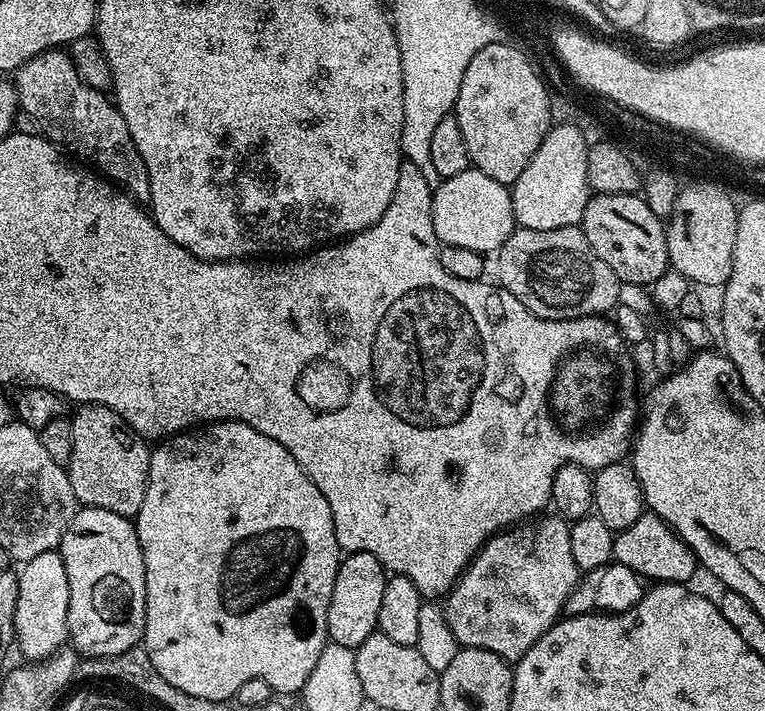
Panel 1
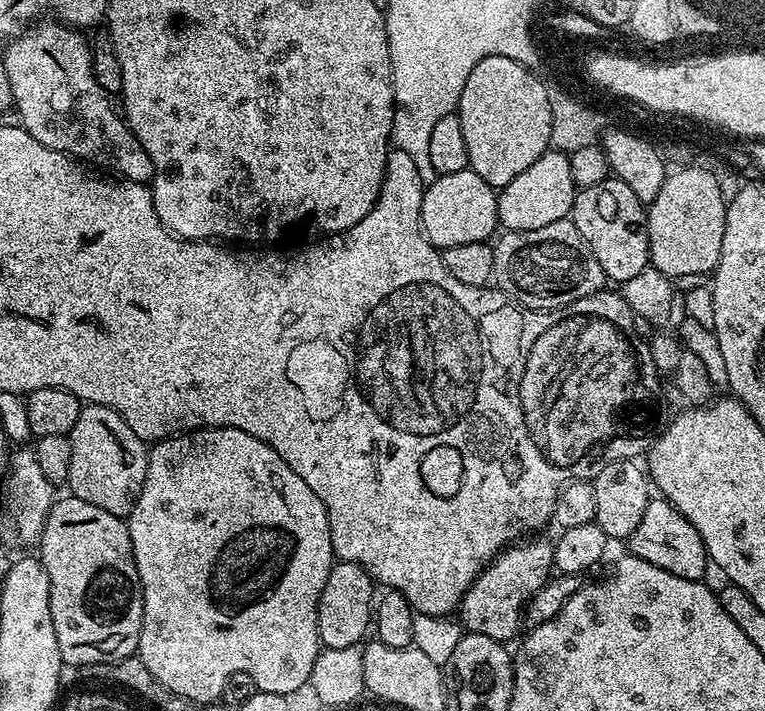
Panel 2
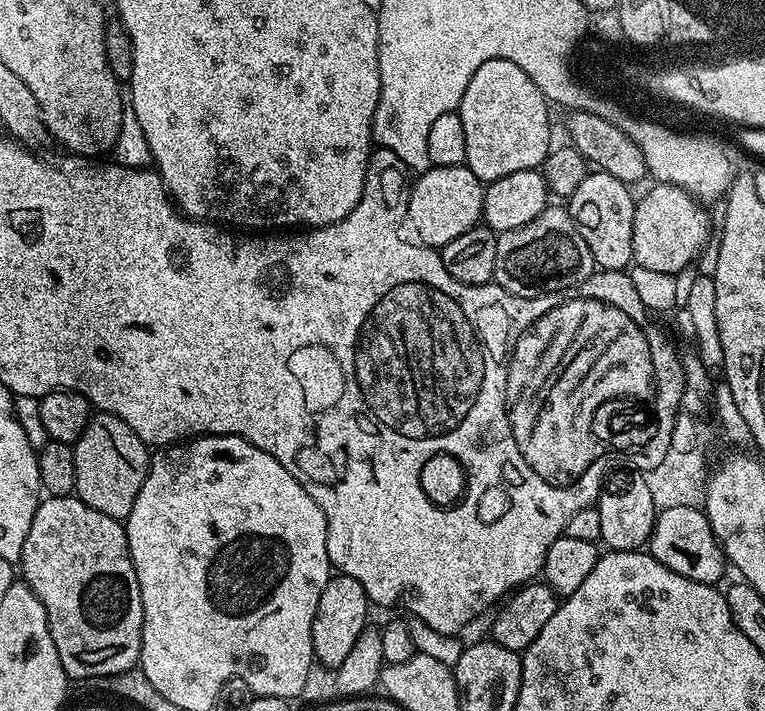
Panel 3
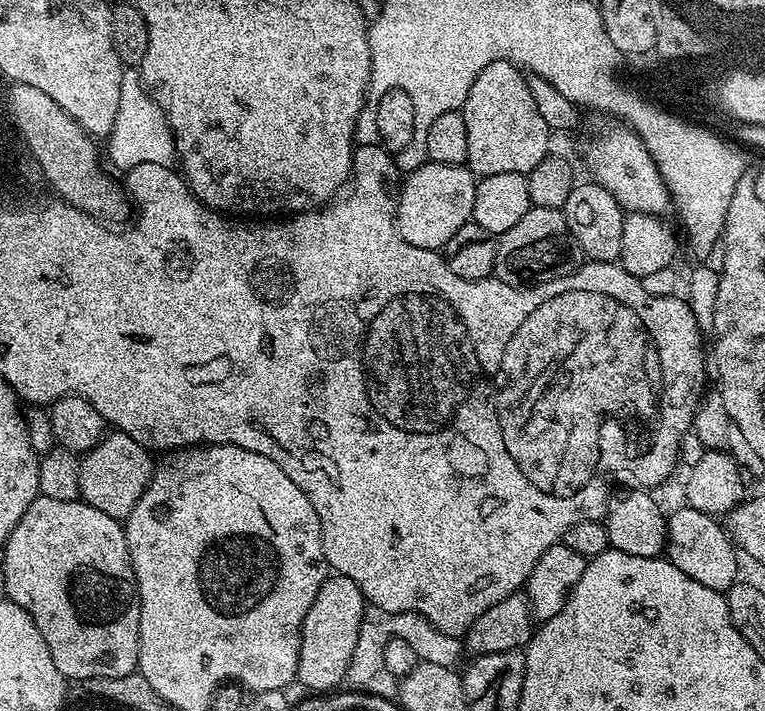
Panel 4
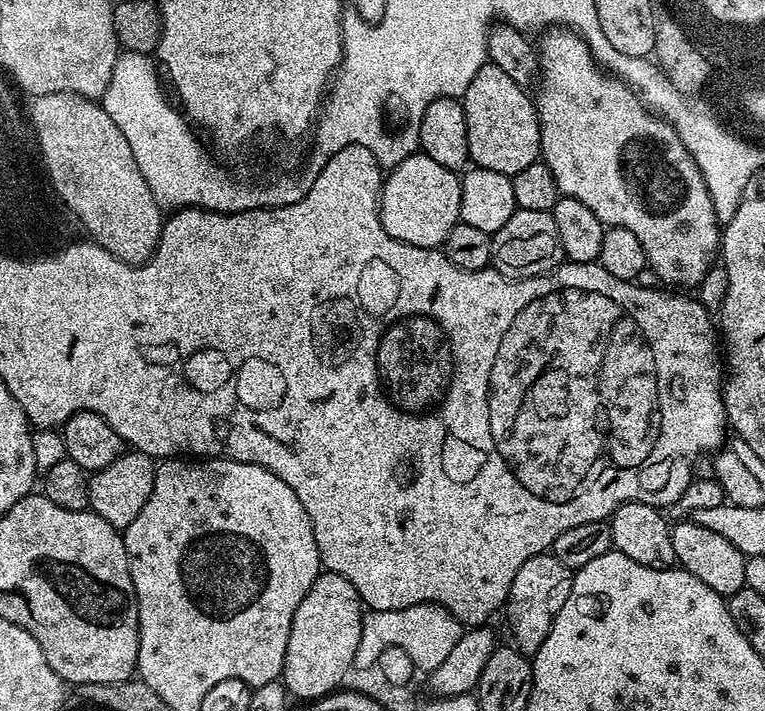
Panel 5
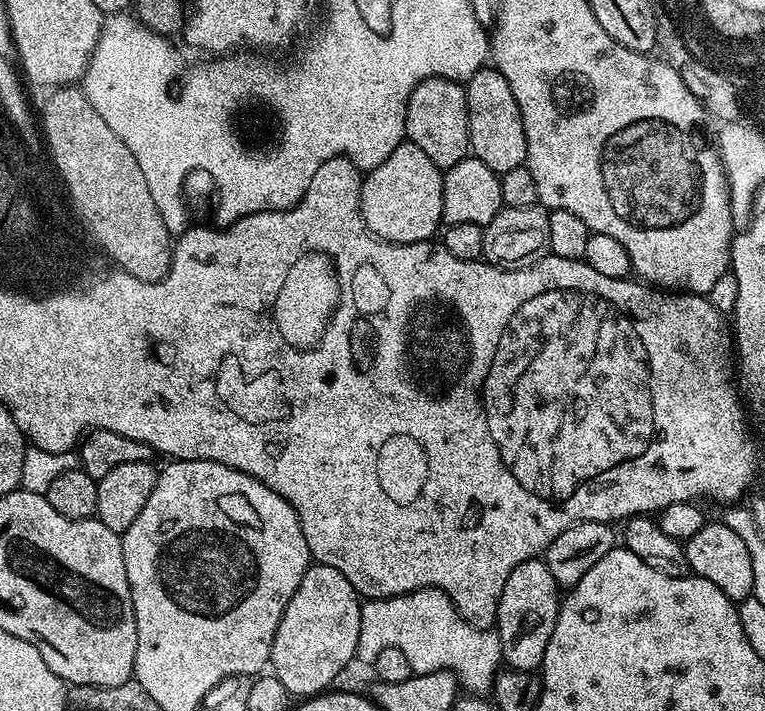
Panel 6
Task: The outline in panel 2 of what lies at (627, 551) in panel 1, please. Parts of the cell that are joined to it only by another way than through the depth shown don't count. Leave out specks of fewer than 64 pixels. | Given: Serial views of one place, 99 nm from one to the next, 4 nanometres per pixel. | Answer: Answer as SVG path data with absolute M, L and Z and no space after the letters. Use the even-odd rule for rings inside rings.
M663 498L649 499L646 514L638 524L638 530L628 537L627 551L633 556L650 562L670 574L678 574L678 578L703 581L704 571L710 568L708 551L694 526L689 520Z

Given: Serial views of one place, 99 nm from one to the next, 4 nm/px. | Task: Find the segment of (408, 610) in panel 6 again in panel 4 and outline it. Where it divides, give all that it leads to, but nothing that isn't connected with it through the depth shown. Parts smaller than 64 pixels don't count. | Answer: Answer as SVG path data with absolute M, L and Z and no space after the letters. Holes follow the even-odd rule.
M398 612L385 615L384 620L376 621L372 618L365 619L364 625L358 630L358 642L354 645L354 654L350 657L350 666L346 677L347 683L352 686L368 686L376 675L381 675L382 665L380 655L386 646L386 642L392 636L394 638L403 638L407 644L418 654L421 662L433 664L434 666L453 667L462 652L462 644L457 637L447 636L442 630L438 630L424 616L416 612Z

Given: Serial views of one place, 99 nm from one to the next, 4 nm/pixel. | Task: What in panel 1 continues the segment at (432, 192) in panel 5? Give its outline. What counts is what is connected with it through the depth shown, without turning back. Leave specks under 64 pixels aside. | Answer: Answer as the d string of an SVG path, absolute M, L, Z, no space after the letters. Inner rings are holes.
M471 166L462 170L462 174L443 177L435 185L432 194L432 225L441 245L466 246L470 250L481 254L499 252L506 242L506 238L510 238L510 234L517 227L509 185L494 182L494 178L490 178L490 174L482 174L482 170Z

